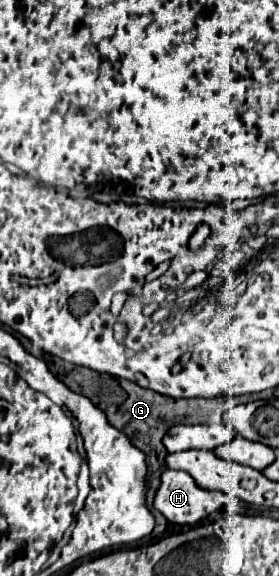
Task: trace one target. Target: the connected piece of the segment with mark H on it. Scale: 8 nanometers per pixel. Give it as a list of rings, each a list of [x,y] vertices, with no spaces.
[[[165,470],[153,506],[173,524],[195,524],[223,506],[223,492],[203,490],[181,470]]]

